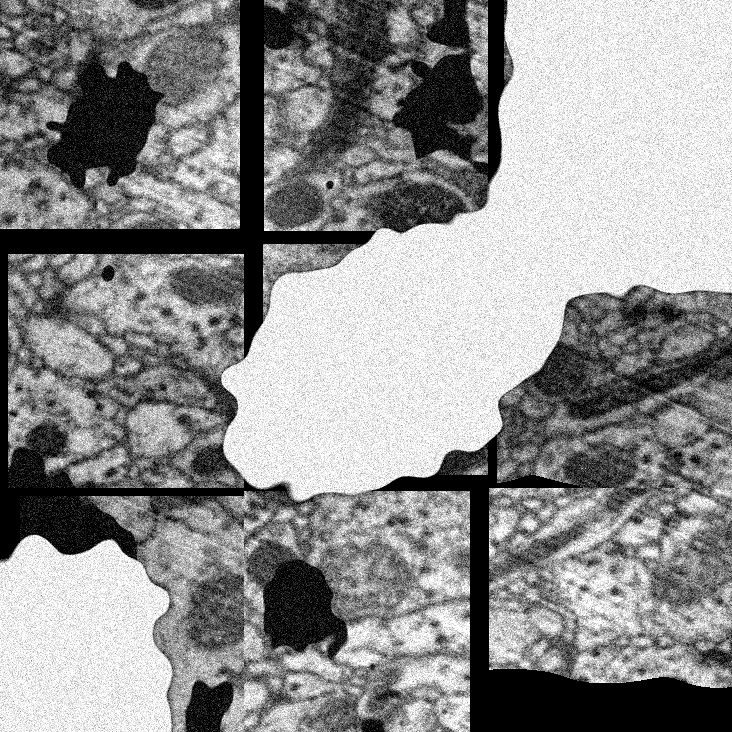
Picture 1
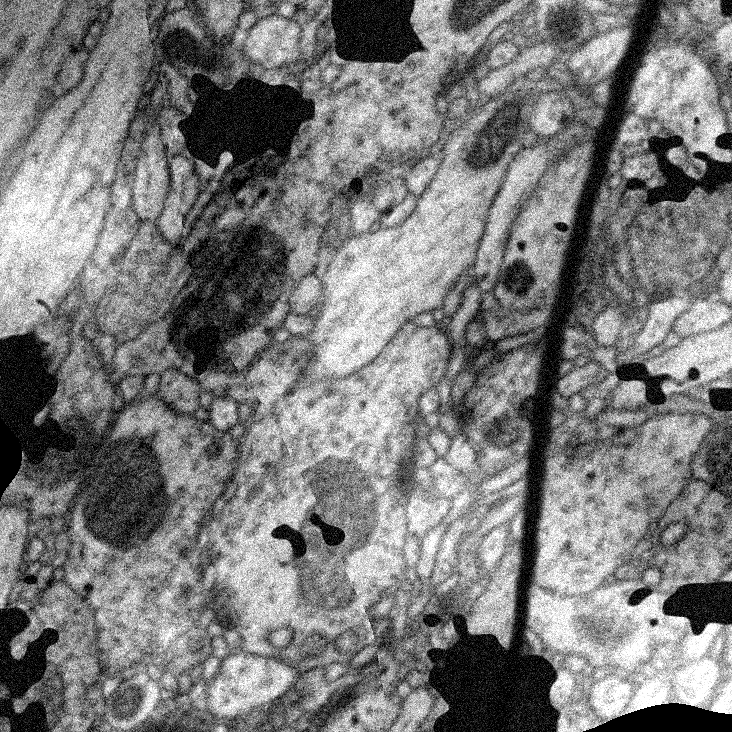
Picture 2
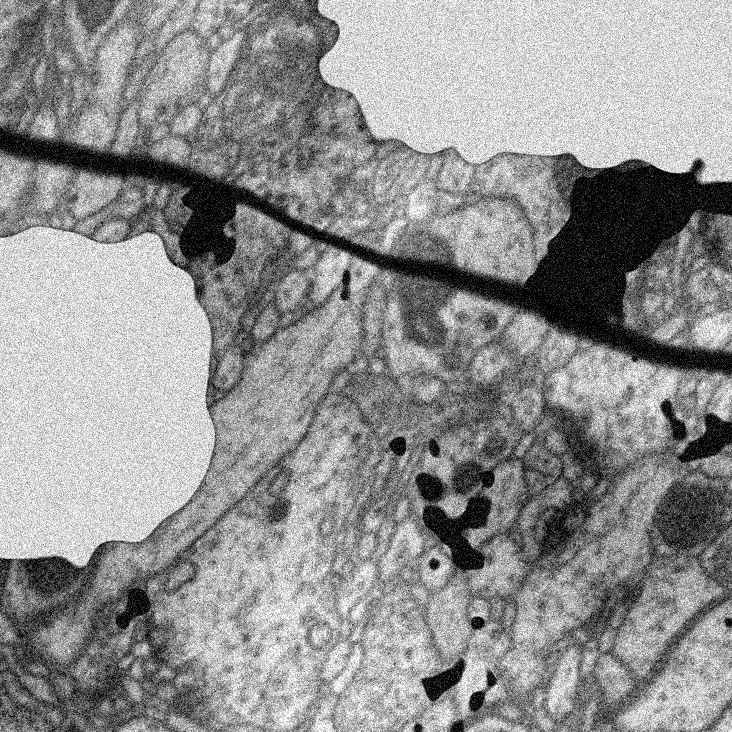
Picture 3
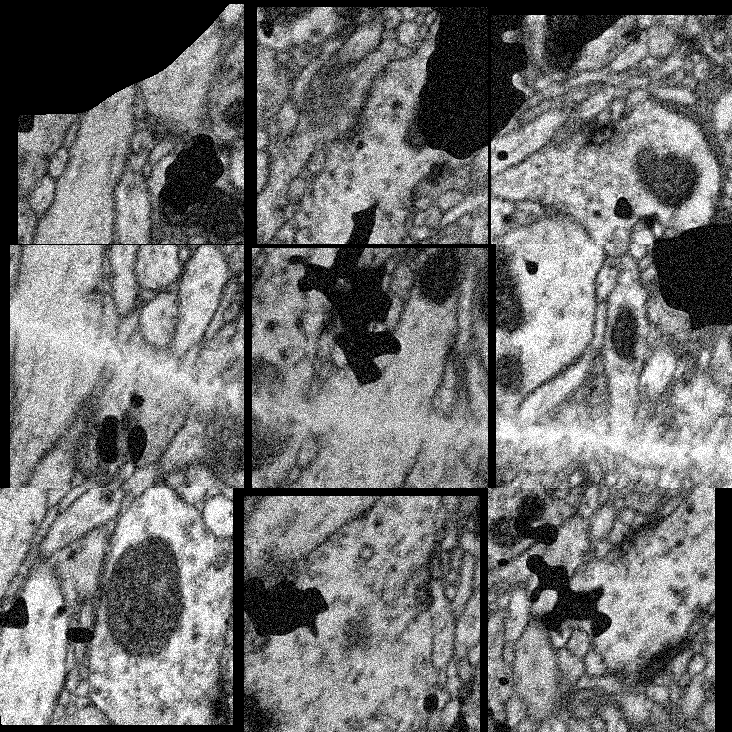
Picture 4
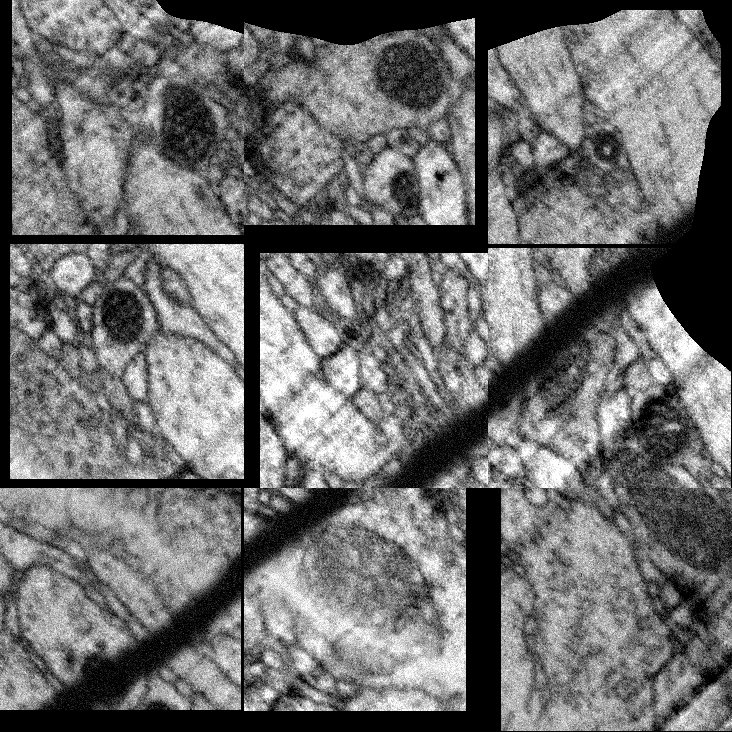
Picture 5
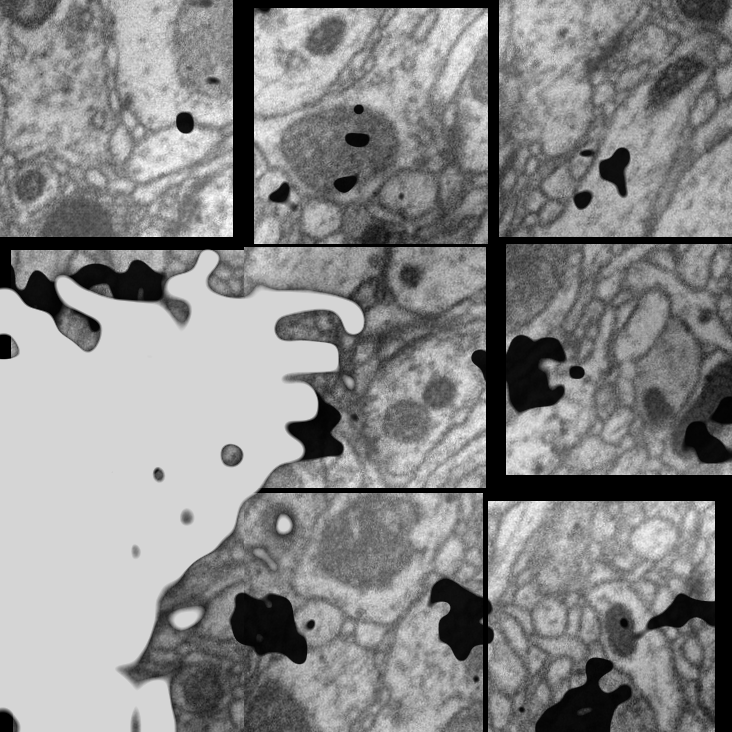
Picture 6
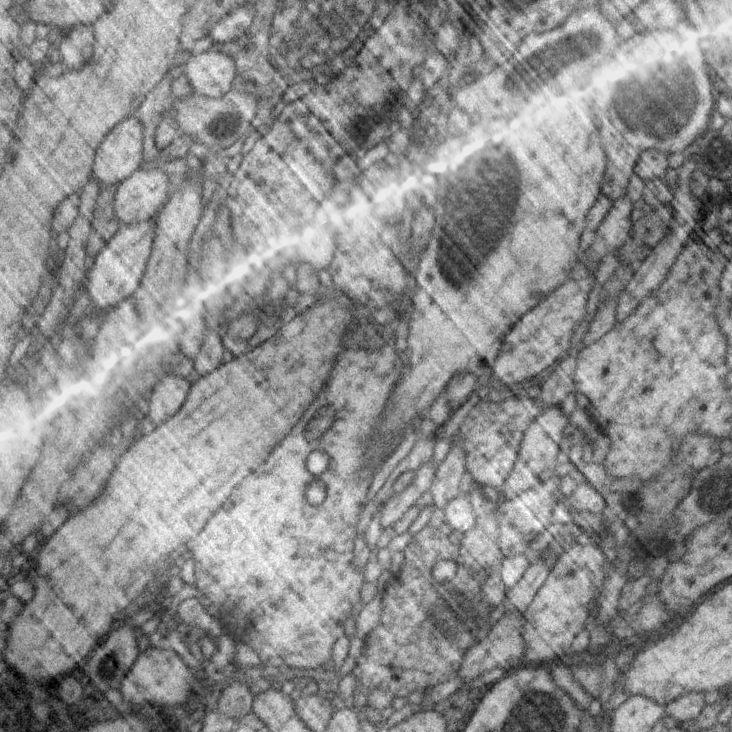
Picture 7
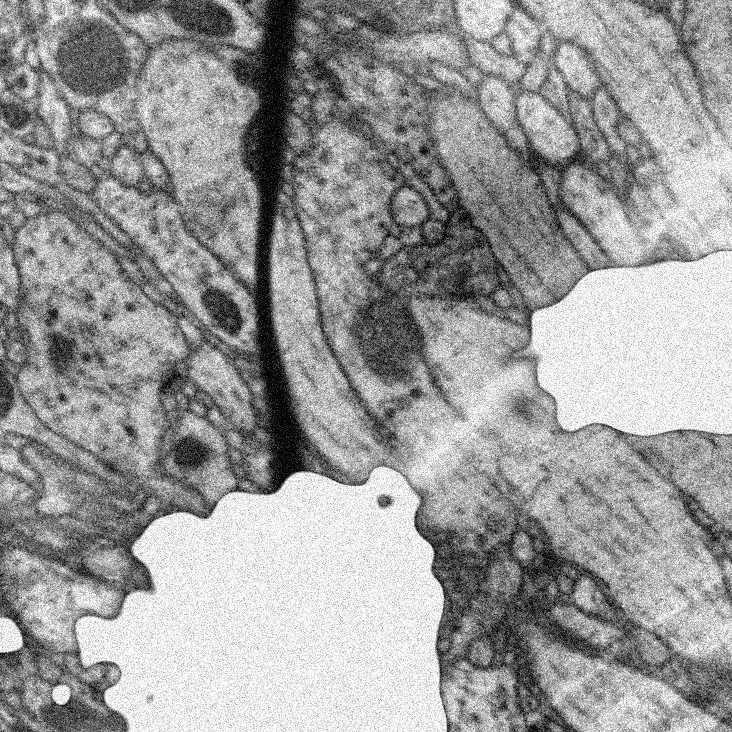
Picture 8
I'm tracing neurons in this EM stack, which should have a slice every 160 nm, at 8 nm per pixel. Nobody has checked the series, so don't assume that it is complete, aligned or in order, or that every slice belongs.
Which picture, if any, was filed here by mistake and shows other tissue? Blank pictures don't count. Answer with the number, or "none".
1

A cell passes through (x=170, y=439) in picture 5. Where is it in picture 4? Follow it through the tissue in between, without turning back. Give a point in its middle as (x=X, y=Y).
(x=534, y=315)

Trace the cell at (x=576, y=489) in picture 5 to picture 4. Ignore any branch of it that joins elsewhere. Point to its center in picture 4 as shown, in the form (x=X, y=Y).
(x=205, y=487)

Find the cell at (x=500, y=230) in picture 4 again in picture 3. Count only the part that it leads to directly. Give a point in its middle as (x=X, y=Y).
(x=421, y=202)

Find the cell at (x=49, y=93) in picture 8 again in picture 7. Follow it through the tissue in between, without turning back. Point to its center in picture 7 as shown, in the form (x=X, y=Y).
(x=686, y=209)

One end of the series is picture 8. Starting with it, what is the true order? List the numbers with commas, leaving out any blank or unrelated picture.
8, 7, 3, 4, 2, 6, 5

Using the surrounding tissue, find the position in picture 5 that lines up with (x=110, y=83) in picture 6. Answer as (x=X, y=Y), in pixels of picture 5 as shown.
(x=537, y=677)

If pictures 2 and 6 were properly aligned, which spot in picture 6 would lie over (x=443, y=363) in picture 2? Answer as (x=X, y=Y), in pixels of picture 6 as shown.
(x=349, y=357)

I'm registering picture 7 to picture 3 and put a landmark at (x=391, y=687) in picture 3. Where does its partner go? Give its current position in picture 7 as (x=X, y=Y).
(x=422, y=637)

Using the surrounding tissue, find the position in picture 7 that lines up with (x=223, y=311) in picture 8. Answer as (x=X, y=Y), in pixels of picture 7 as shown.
(x=537, y=350)

